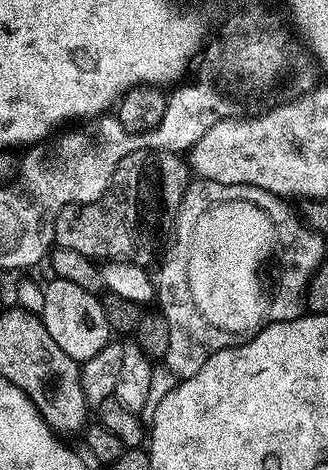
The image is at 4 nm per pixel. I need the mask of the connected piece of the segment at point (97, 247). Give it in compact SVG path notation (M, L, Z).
M141 148L138 152L129 152L127 158L123 158L119 162L119 166L115 170L115 174L111 178L111 182L107 186L107 190L101 197L95 202L90 204L78 205L72 203L65 207L63 210L59 210L59 214L55 218L55 226L53 227L53 242L56 247L66 248L67 250L78 251L79 254L83 254L92 258L97 262L104 262L106 260L129 260L133 264L139 264L142 266L149 266L149 263L158 259L159 253L162 251L163 245L161 243L166 240L167 237L174 231L174 224L177 221L177 211L180 210L181 200L184 197L185 190L191 183L191 169L184 159L178 153L175 152L162 152L160 150L150 150L148 148Z

